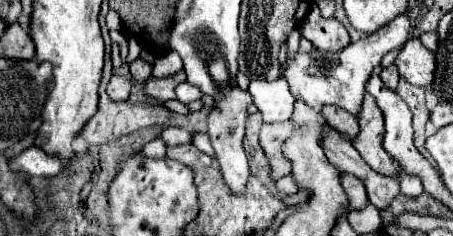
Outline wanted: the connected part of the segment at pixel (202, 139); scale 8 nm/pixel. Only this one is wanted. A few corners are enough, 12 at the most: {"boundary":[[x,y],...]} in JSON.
{"boundary":[[194,133],[193,144],[211,157],[215,156],[207,134]]}

